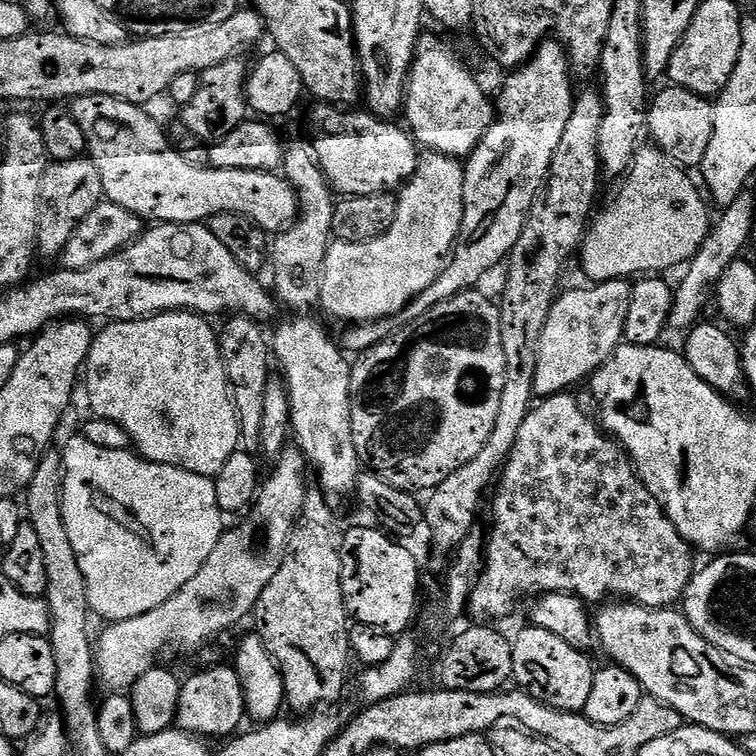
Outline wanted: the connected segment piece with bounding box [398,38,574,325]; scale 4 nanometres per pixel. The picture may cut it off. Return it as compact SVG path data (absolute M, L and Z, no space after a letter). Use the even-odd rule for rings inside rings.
M554 38L541 40L534 55L519 68L509 71L500 88L500 97L494 100L494 119L476 149L466 157L464 164L464 217L460 233L456 239L455 249L445 264L442 274L434 283L422 290L411 300L400 313L398 320L401 325L412 324L425 316L434 306L454 298L460 292L477 287L476 284L491 268L505 263L512 254L512 247L518 242L522 230L528 221L528 215L537 199L548 183L552 171L554 153L562 143L562 133L566 130L566 122L570 122L572 113L572 76L574 69L568 63L568 53Z

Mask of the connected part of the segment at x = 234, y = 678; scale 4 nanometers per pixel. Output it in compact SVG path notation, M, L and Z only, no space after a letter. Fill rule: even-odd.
M235 667L208 668L205 672L200 672L197 676L192 676L189 680L185 679L181 683L176 724L184 731L205 738L228 735L231 737L241 731L240 723L245 723L245 720L244 691Z

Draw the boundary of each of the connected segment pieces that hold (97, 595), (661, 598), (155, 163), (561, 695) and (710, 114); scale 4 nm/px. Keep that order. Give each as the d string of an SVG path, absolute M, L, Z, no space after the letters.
M83 434L76 437L62 448L64 454L64 521L66 522L66 534L70 534L70 542L74 546L74 554L78 554L78 566L82 566L82 578L86 578L86 590L88 591L88 606L93 613L105 616L105 621L115 622L126 618L138 618L138 614L150 614L166 598L178 594L198 570L202 570L202 562L210 558L210 550L218 546L220 536L226 531L225 513L221 512L216 497L216 485L207 476L199 476L193 472L187 472L174 466L155 464L144 459L135 451L129 450L102 450L102 446L94 446Z
M559 392L557 396L549 396L547 398L541 399L539 403L533 407L532 411L528 413L526 422L522 422L522 430L518 430L518 442L514 442L514 450L508 456L508 463L504 465L502 469L502 475L498 480L498 487L495 489L494 495L491 497L492 500L492 533L489 531L486 536L486 543L484 545L484 568L480 571L480 577L478 582L474 586L472 591L472 597L468 599L467 611L472 612L473 621L476 622L496 622L492 620L504 620L520 603L523 605L525 601L529 598L539 598L550 594L551 592L574 592L581 600L585 602L591 602L591 600L600 600L599 602L607 601L609 598L619 598L624 602L635 602L641 604L644 608L670 608L679 605L684 599L684 592L688 589L688 583L692 581L694 575L694 567L692 568L692 555L694 555L694 549L691 544L687 544L682 538L682 534L678 534L678 530L674 526L674 522L670 522L670 518L662 510L662 506L654 498L654 494L650 494L650 490L646 490L646 486L640 480L639 474L636 469L632 466L632 460L629 458L628 453L623 451L613 437L609 436L607 432L604 431L603 427L595 419L592 420L588 417L588 412L579 404L578 401L572 397L572 394L568 392Z
M78 96L71 101L70 111L78 126L82 126L82 134L86 134L87 155L101 174L103 195L110 202L139 216L141 221L156 224L199 224L211 220L213 216L229 212L250 218L269 234L279 234L296 221L296 192L283 175L258 170L222 170L203 163L195 164L194 161L187 160L174 145L168 144L168 136L160 129L159 122L141 105L113 96Z
M524 626L512 640L514 670L512 680L523 691L529 692L538 702L563 712L583 713L586 698L590 698L590 686L594 686L596 668L587 651L562 642L562 638L550 634L550 630Z
M667 86L653 95L648 109L648 131L651 143L662 149L675 164L685 170L695 169L710 146L714 134L715 103L711 99L694 94L685 88Z

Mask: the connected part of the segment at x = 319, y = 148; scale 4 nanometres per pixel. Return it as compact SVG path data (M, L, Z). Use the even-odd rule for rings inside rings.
M325 103L316 107L320 108L316 108L312 112L312 124L316 127L314 147L326 178L332 185L333 193L339 194L341 197L382 194L383 192L395 193L411 180L422 155L411 131L405 130L403 127L400 129L398 125L392 124L396 122L373 116L367 110L352 112L356 110L345 110L343 107Z

